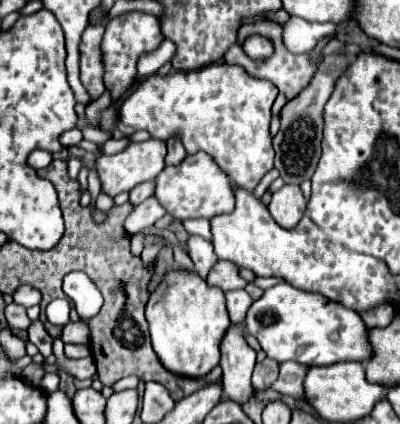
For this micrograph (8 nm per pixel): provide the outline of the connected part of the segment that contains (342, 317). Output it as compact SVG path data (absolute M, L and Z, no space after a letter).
M279 283L257 299L245 319L247 331L261 343L269 359L277 363L299 361L303 365L331 365L335 361L367 361L371 347L367 327L361 317L335 301L327 301L321 293L307 293L293 285Z

